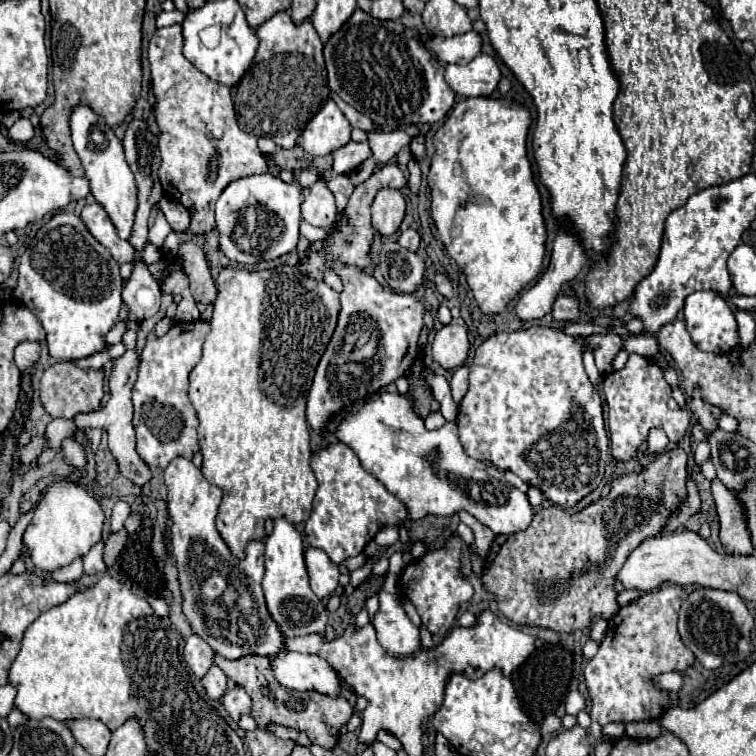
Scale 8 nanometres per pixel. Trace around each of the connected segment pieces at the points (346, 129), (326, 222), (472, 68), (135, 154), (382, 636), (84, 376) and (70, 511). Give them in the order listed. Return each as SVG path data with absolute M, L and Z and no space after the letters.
M333 99L307 123L301 145L311 155L327 155L351 141L351 125Z
M319 179L311 187L303 189L301 215L307 223L321 229L331 229L335 225L335 219L337 219L335 197L329 191L325 179Z
M481 53L467 65L447 65L445 81L461 97L491 95L501 79L501 71L493 57Z
M133 121L127 127L125 139L123 139L123 149L125 149L125 161L131 167L133 175L135 175L135 183L137 183L137 197L139 197L139 207L135 213L135 225L133 225L133 235L129 239L131 245L135 245L137 249L141 249L147 243L147 219L151 215L153 205L159 203L159 199L163 197L163 189L157 177L159 171L159 149L157 149L157 135L149 133L149 127L145 121Z
M388 573L379 591L379 611L373 619L373 625L383 649L395 659L407 659L421 649L421 639L419 629L399 605L400 594L398 577Z
M63 361L51 365L41 379L41 401L51 417L69 417L77 413L91 413L99 407L103 397L103 369L81 369L73 361Z
M57 483L37 503L35 515L23 533L23 545L35 569L51 573L63 565L73 563L79 557L85 557L89 549L101 541L101 527L103 527L101 505L91 493L87 493L83 485Z

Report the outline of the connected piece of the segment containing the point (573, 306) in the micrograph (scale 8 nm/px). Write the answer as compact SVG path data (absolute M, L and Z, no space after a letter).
M567 293L553 303L553 317L561 323L573 323L579 319L579 301L573 297L573 293Z

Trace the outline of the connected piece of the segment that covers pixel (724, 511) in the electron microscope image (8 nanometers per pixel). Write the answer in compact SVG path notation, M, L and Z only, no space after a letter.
M719 479L711 481L711 491L721 521L719 537L727 553L753 553L753 545L747 531L745 509L737 501L735 493L731 493Z

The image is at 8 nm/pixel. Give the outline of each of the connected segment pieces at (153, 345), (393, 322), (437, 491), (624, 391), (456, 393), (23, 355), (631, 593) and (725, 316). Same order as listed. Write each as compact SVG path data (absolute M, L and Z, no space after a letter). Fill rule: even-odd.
M193 321L193 323L175 323L167 335L155 337L153 333L147 339L147 345L141 353L141 363L139 363L139 377L133 385L133 425L137 433L137 453L139 457L149 465L149 467L159 467L165 469L175 457L187 457L191 459L193 453L199 449L197 443L197 413L195 407L191 405L187 397L187 377L189 371L197 365L201 359L201 345L209 333L211 325L207 321Z
M339 263L335 265L335 273L341 277L345 289L341 293L341 313L339 313L337 329L317 365L317 373L313 377L313 385L309 391L307 421L315 431L321 431L333 413L349 409L349 405L363 403L369 393L377 393L379 389L387 387L389 383L393 383L395 379L399 379L401 375L405 375L409 371L415 357L419 355L417 339L419 339L419 333L423 327L423 313L425 313L425 305L413 293L411 295L385 293L373 275L367 275L355 267L339 265ZM369 339L375 339L375 353L371 357L361 357L361 347Z
M383 391L357 411L343 415L335 427L335 437L359 457L369 475L405 503L411 521L425 515L451 517L467 511L495 535L511 535L531 523L533 509L527 495L509 485L501 469L469 457L459 443L455 427L427 431L409 395Z
M629 353L629 359L621 371L613 371L603 377L603 395L609 409L609 441L615 461L631 461L637 455L641 443L647 441L647 435L653 427L661 427L671 443L681 441L689 429L691 413L683 409L671 411L667 407L671 385L665 381L663 371L657 367L657 363L649 357Z
M461 365L451 375L451 393L453 393L453 401L457 405L463 399L463 395L467 393L467 385L469 385L469 365Z
M24 342L14 350L14 361L22 374L31 375L33 365L41 357L41 346L38 342Z
M615 581L615 593L617 593L617 601L619 601L621 607L629 605L629 603L633 603L633 601L637 601L641 597L641 591L637 591L637 589L625 589L621 581Z
M695 291L683 303L683 317L691 341L709 353L729 353L731 349L739 347L739 331L735 321L735 311L719 297L715 291Z

